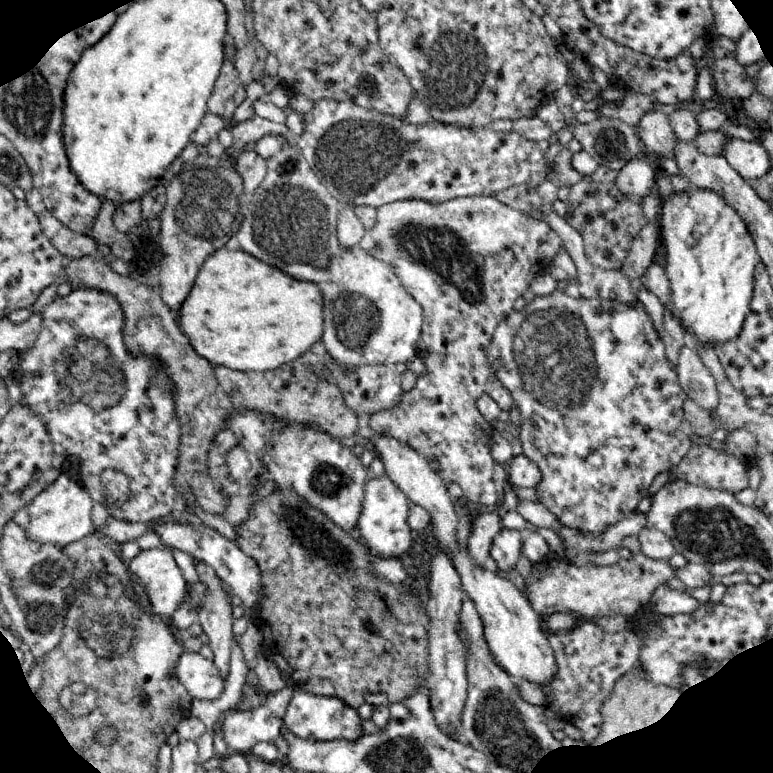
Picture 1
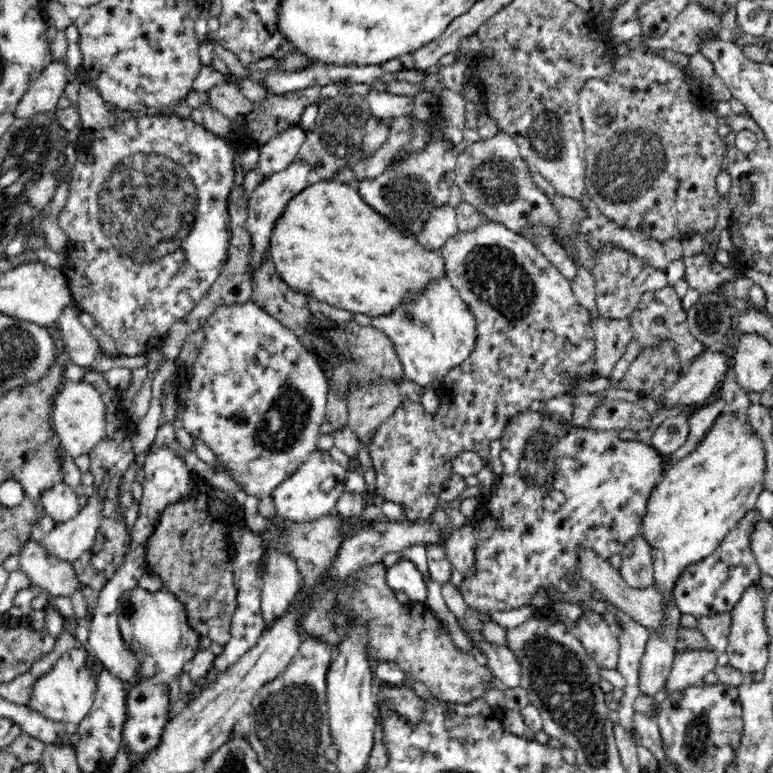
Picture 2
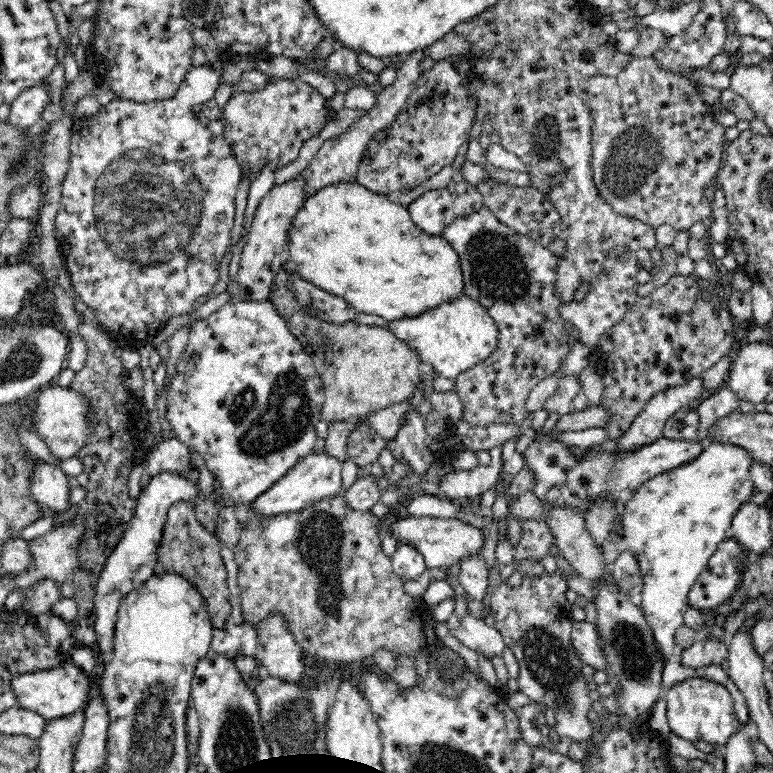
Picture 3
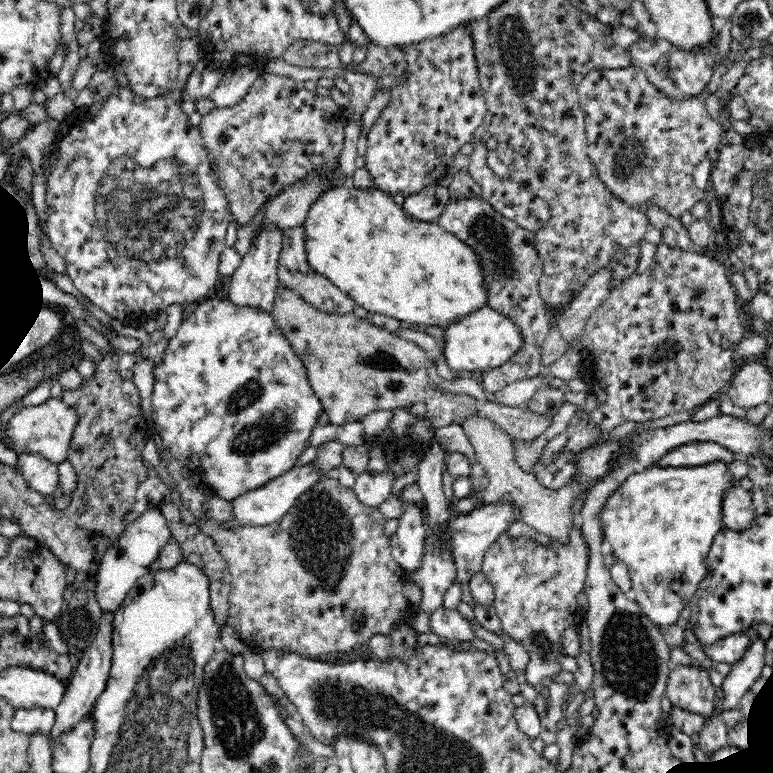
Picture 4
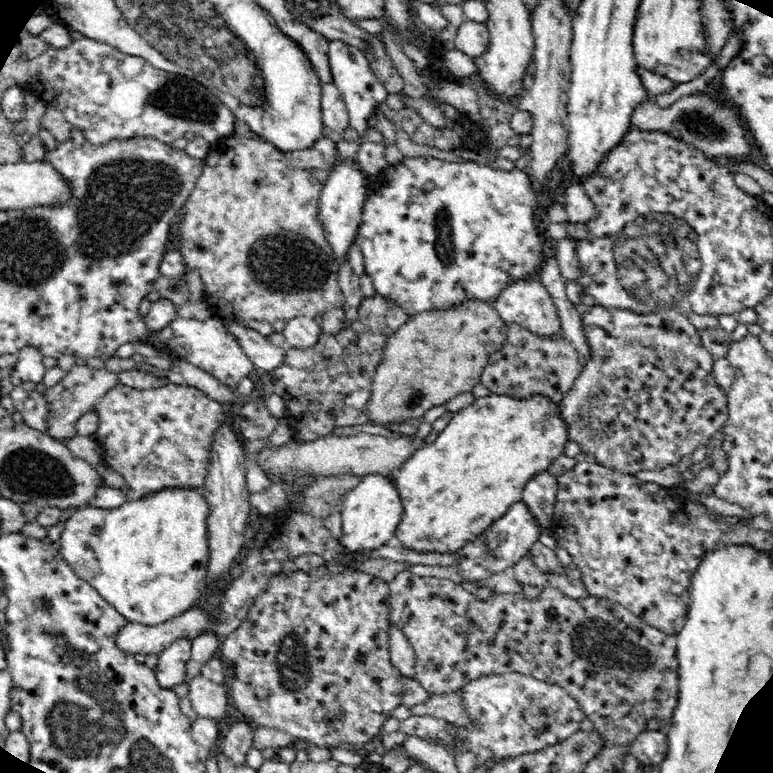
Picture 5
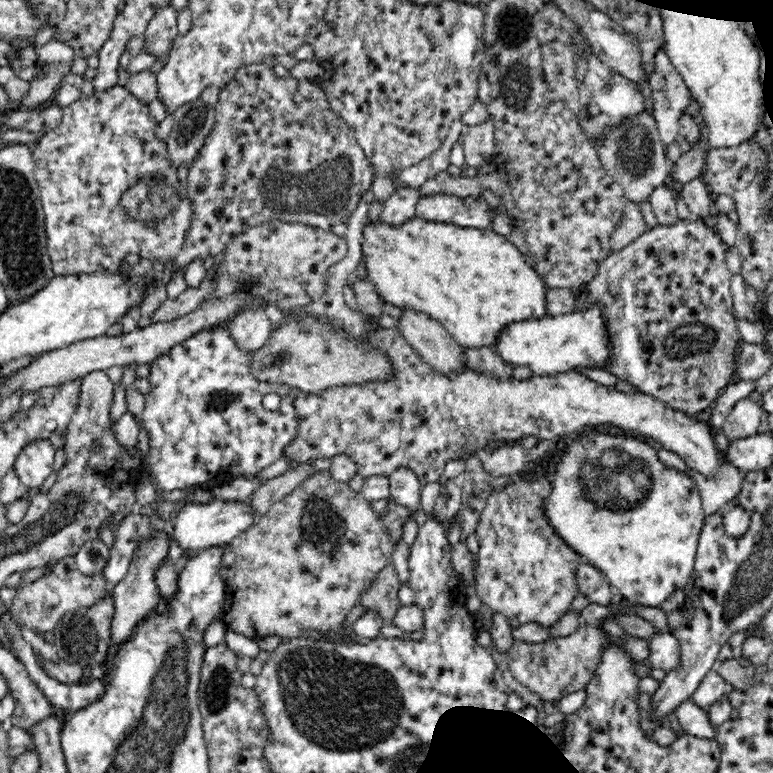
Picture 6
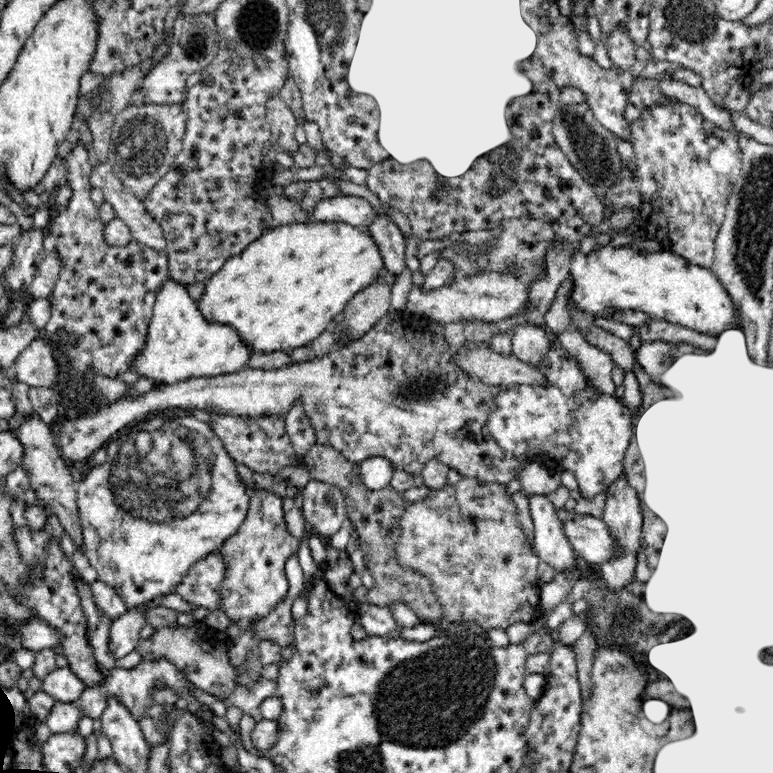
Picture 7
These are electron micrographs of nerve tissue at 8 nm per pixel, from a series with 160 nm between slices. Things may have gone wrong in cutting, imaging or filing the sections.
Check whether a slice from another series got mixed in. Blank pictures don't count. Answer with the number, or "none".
none

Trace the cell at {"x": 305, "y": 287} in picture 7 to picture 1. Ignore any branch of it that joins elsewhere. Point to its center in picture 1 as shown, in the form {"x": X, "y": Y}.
{"x": 241, "y": 313}

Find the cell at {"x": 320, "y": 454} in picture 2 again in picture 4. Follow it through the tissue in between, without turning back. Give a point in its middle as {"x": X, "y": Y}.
{"x": 263, "y": 506}

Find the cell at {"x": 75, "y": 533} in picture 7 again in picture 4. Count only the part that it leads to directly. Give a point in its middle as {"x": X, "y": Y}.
{"x": 751, "y": 386}

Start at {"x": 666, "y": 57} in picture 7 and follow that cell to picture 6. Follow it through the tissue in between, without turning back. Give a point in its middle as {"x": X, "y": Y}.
{"x": 90, "y": 17}

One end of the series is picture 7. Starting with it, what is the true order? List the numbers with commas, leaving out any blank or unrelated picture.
7, 6, 5, 4, 3, 2, 1

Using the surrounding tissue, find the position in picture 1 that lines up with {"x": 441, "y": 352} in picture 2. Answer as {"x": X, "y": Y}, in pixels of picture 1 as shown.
{"x": 411, "y": 327}

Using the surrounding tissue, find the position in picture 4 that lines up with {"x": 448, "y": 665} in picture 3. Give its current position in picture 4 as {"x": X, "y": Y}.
{"x": 448, "y": 665}

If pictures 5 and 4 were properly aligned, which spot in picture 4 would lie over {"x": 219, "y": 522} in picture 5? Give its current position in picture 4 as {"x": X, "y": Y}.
{"x": 583, "y": 474}

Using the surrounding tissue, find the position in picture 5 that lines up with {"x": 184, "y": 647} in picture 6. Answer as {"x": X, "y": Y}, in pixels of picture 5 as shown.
{"x": 246, "y": 88}

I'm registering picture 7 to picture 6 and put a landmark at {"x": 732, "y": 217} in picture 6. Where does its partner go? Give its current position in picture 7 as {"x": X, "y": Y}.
{"x": 40, "y": 217}

